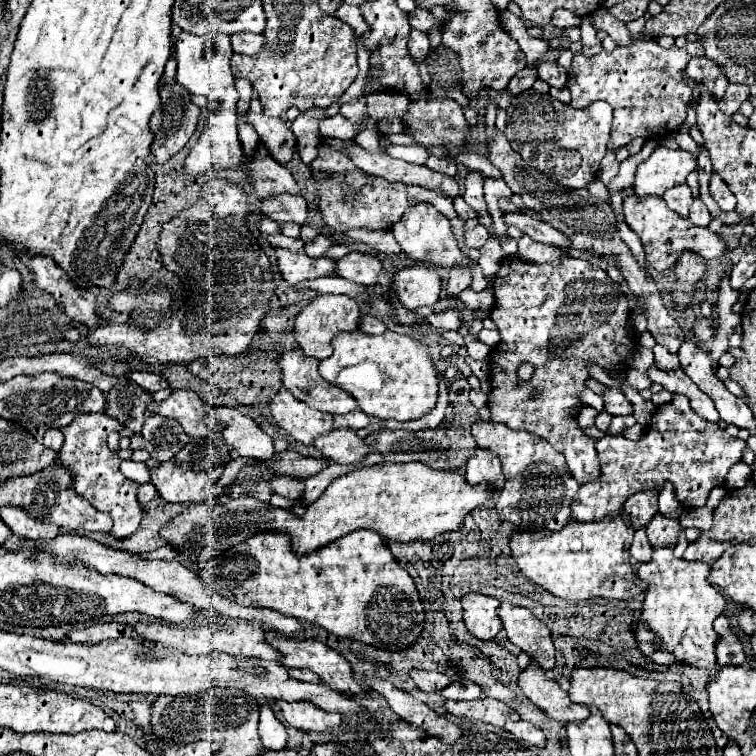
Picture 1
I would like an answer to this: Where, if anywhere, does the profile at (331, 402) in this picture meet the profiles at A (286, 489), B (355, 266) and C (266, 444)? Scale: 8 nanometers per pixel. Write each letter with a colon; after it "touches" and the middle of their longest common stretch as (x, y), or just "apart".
A: apart
B: apart
C: apart

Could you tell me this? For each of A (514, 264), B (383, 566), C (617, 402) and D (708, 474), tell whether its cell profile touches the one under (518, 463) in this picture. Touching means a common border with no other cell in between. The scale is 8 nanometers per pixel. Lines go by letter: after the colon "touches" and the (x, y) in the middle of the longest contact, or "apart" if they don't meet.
A: touches (546, 442)
B: apart
C: apart
D: touches (571, 500)

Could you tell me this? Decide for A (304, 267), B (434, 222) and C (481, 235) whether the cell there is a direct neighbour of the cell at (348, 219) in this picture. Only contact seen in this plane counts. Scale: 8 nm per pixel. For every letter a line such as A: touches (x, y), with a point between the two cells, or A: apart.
A: apart
B: touches (449, 222)
C: touches (465, 242)

